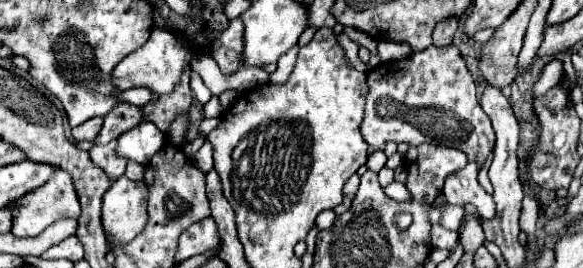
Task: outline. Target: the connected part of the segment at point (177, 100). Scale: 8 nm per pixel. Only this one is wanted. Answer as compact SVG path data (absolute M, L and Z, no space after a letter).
M183 73L183 81L179 81L179 89L171 93L171 97L159 97L159 101L147 103L143 109L147 109L147 117L157 125L165 127L165 131L171 127L171 123L177 119L177 115L187 113L189 105L193 101L193 93L189 87L189 75Z

